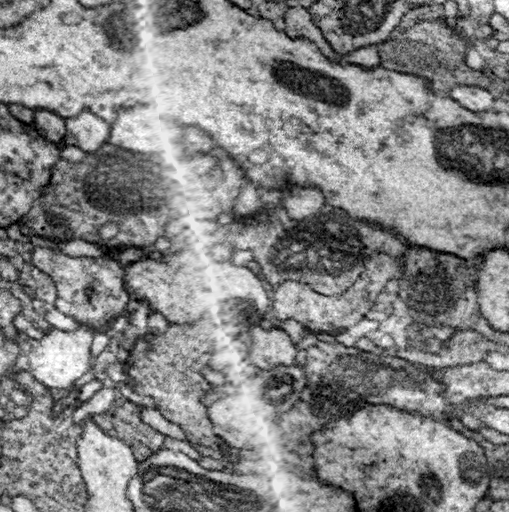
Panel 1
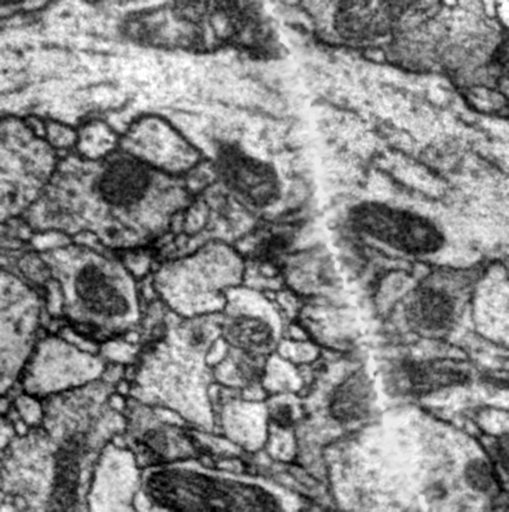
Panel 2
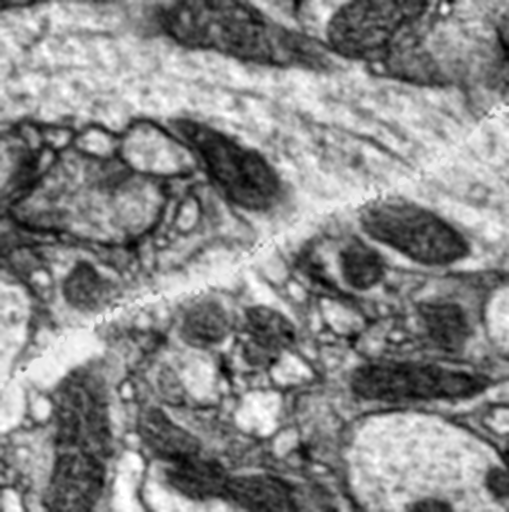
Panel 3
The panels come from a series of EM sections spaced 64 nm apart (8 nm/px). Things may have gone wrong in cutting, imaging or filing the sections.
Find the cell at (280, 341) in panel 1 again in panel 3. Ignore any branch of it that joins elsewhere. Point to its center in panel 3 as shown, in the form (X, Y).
(290, 371)

